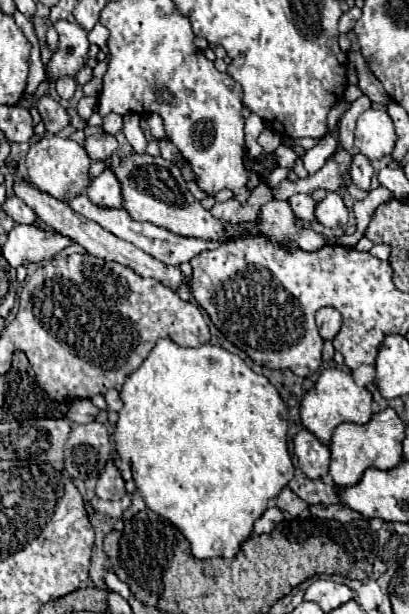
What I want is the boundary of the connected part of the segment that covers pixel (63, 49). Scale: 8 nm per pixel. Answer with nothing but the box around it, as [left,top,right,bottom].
[45,20,89,80]

